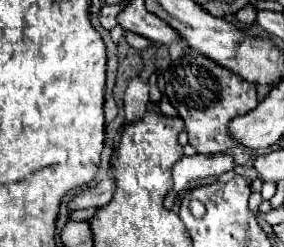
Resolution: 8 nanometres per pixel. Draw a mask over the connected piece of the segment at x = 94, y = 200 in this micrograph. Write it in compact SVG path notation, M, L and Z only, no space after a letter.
M107 178L103 182L99 182L93 188L85 188L79 196L75 196L69 206L71 210L81 210L81 208L89 208L89 206L105 206L115 192L115 180Z

